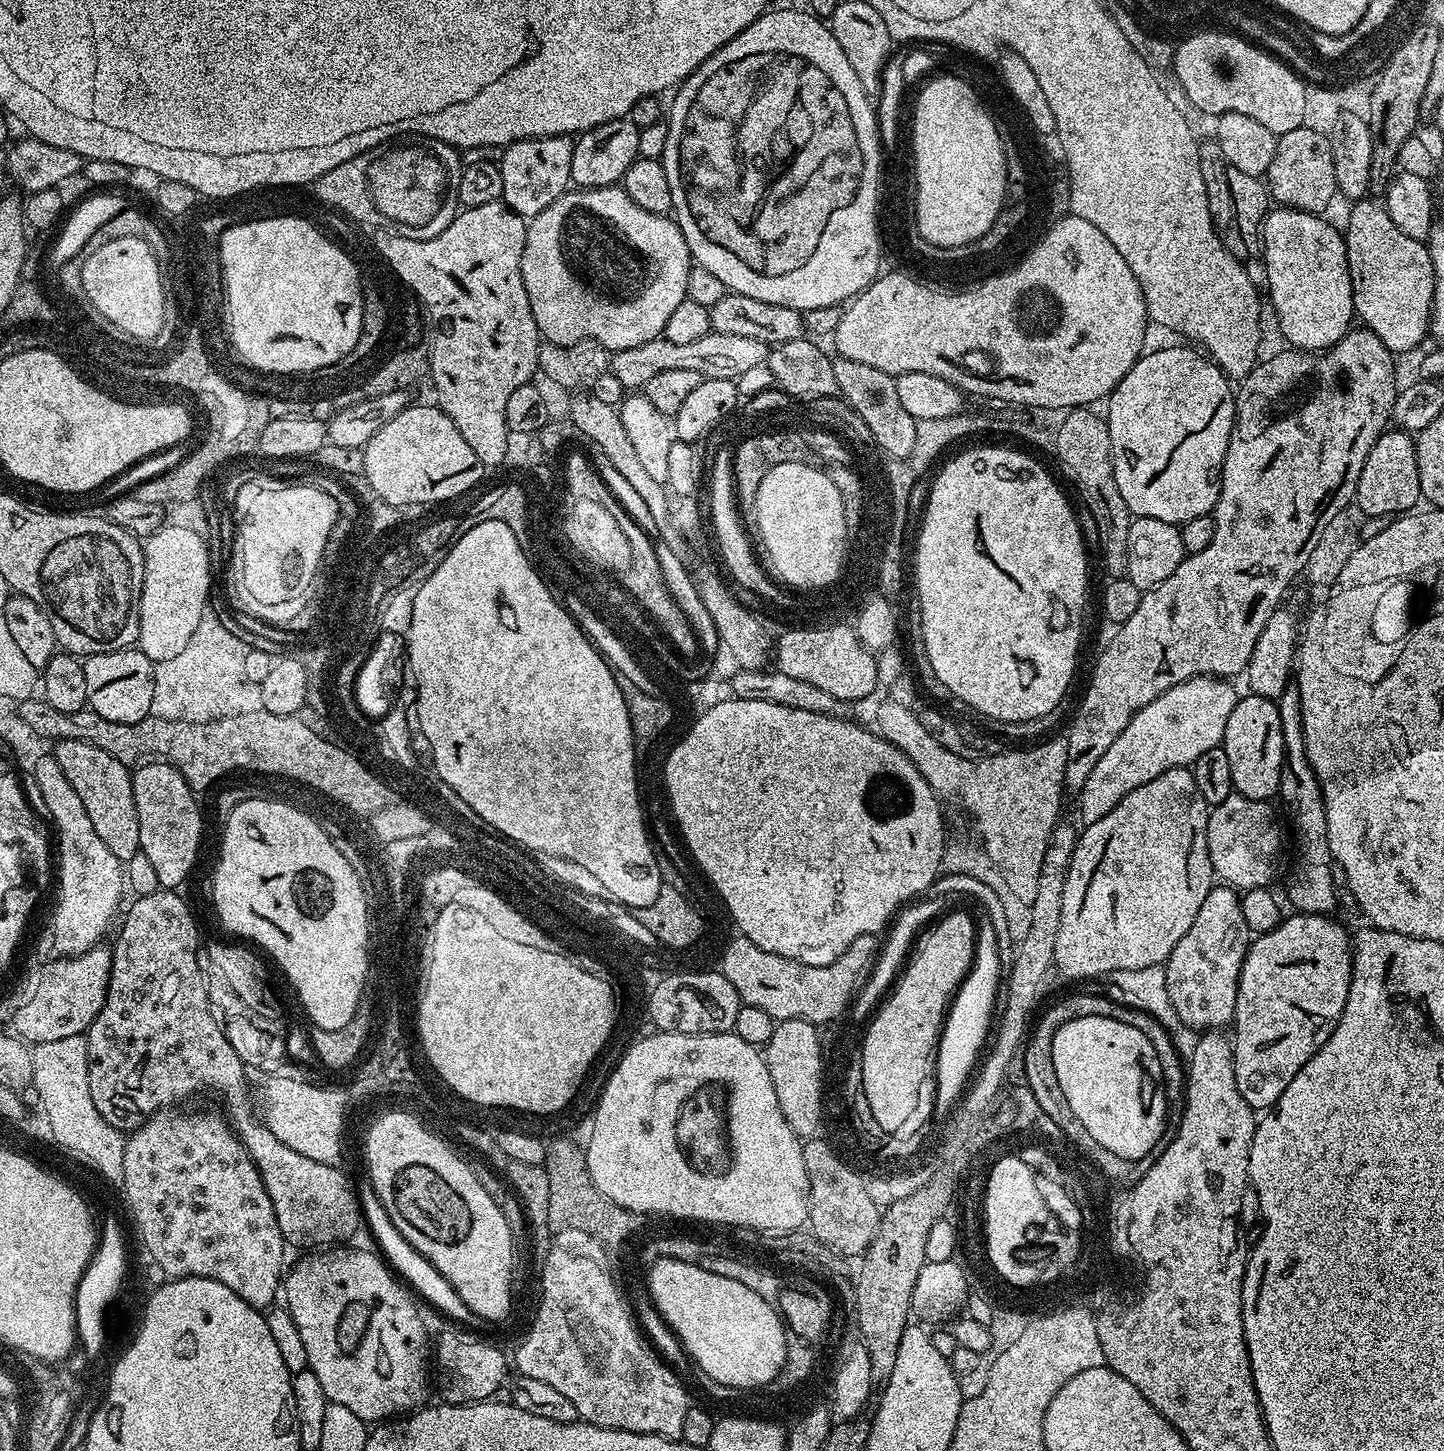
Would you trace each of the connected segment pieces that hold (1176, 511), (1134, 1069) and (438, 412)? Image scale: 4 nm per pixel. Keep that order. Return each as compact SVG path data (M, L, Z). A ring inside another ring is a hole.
M1181 346L1174 350L1158 350L1158 354L1143 354L1139 360L1134 362L1131 370L1124 375L1122 382L1118 382L1118 386L1112 391L1112 395L1107 397L1107 404L1106 419L1110 430L1114 482L1118 482L1118 494L1122 494L1122 502L1126 502L1126 506L1133 517L1149 516L1150 518L1158 518L1158 522L1170 522L1179 526L1190 522L1190 518L1209 515L1218 502L1220 471L1222 470L1222 462L1226 458L1226 446L1230 442L1232 424L1236 420L1234 388L1229 377L1224 375L1224 371L1203 351L1192 346Z
M1074 1018L1066 1022L1066 1026L1058 1030L1058 1034L1054 1034L1052 1061L1054 1074L1058 1074L1058 1086L1062 1086L1062 1094L1066 1094L1070 1110L1074 1110L1074 1118L1078 1118L1078 1122L1082 1122L1082 1126L1090 1130L1090 1138L1094 1138L1094 1142L1100 1143L1119 1161L1139 1162L1143 1156L1151 1157L1157 1151L1161 1143L1160 1135L1164 1132L1164 1119L1168 1116L1170 1099L1163 1080L1162 1066L1159 1065L1150 1039L1142 1034L1142 1030L1130 1026L1125 1020L1114 1022L1114 1018Z
M409 403L402 414L394 414L374 438L363 447L365 466L363 479L368 479L373 497L385 504L408 502L430 502L439 496L448 496L455 501L462 492L468 492L486 472L478 462L474 450L458 434L458 426L446 418L442 409L435 403Z

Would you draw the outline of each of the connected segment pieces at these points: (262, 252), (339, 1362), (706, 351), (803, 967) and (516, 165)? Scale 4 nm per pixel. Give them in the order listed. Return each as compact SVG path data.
M245 219L242 224L233 223L220 237L220 260L226 266L225 282L228 295L228 325L234 330L234 343L239 344L240 352L248 356L248 360L256 360L257 366L275 369L299 369L311 372L319 368L337 364L344 356L350 355L363 330L364 294L361 288L360 269L348 264L332 244L327 244L308 228L308 224L300 224L300 220L268 220L268 224L256 224Z
M332 1246L327 1250L316 1250L311 1254L304 1254L296 1265L289 1267L286 1279L282 1284L282 1300L288 1309L288 1313L294 1318L294 1326L298 1326L298 1335L302 1337L302 1346L306 1346L307 1367L318 1378L322 1390L326 1393L329 1404L346 1406L346 1410L358 1414L366 1422L388 1422L393 1418L403 1417L413 1410L419 1409L425 1403L424 1395L428 1392L428 1362L430 1366L430 1338L428 1342L428 1328L420 1317L420 1308L417 1297L397 1277L392 1268L375 1251L363 1252L360 1248L348 1248L352 1246Z
M710 331L695 342L670 342L663 336L650 342L642 342L642 346L630 346L630 350L618 350L611 353L610 370L618 382L626 390L642 390L654 374L662 374L662 370L694 370L706 380L736 381L747 369L765 363L770 351L769 345L755 338L741 335L724 334Z
M862 934L826 966L810 966L797 960L787 960L778 954L770 954L742 935L735 937L734 950L727 952L718 964L720 971L740 995L741 1005L758 1006L766 1010L770 1018L781 1020L828 1019L843 1008L851 988L861 981L872 956L879 956L882 947L877 934Z
M546 136L538 140L516 140L499 153L502 170L502 199L519 216L531 218L542 214L550 202L569 191L572 184L573 141L568 136Z

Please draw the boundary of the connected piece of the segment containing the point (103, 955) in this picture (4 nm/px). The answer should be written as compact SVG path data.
M97 946L77 956L66 956L63 963L49 968L36 999L20 1012L17 1021L20 1030L16 1036L32 1046L58 1042L58 1038L84 1036L106 1002L111 973L111 947Z

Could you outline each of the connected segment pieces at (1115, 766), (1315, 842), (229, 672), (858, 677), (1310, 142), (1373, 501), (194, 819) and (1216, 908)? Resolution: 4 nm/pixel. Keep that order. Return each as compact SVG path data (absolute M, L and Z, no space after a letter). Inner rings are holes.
M1195 676L1142 706L1130 718L1126 730L1114 738L1114 746L1098 758L1098 766L1090 770L1090 778L1086 778L1086 786L1078 794L1083 823L1090 825L1098 818L1106 818L1130 790L1138 790L1138 786L1158 778L1166 769L1187 768L1206 750L1221 747L1230 710L1234 710L1238 699L1238 692L1228 684L1219 676Z
M1294 686L1285 687L1276 705L1278 718L1282 718L1282 742L1284 743L1284 765L1280 775L1278 800L1288 804L1288 816L1292 819L1292 828L1297 832L1296 844L1300 847L1300 853L1296 856L1296 869L1293 870L1292 881L1288 884L1288 900L1293 904L1296 912L1332 914L1335 913L1335 908L1338 908L1338 897L1332 881L1334 861L1326 838L1326 806L1322 798L1322 790L1306 758L1300 691Z
M212 610L202 614L190 646L175 658L156 664L154 702L151 715L191 724L208 724L227 716L258 712L262 709L260 682L250 676L246 667L252 650L237 634L222 626Z
M836 622L829 623L825 628L792 628L781 634L780 641L775 641L775 667L782 674L790 674L790 678L798 678L798 682L810 682L839 700L864 700L878 688L876 670L870 670L873 653L854 652L854 648L848 650L838 644L834 646L834 642L844 642L842 636L844 634L836 634Z
M1303 127L1279 136L1274 162L1270 162L1266 173L1266 183L1268 193L1277 205L1303 212L1323 213L1323 208L1338 196L1329 138Z
M1386 430L1374 442L1370 454L1366 454L1366 462L1356 487L1355 507L1360 507L1365 517L1395 518L1413 511L1421 500L1415 439L1403 430Z
M153 759L144 762L132 772L134 802L138 810L138 838L140 851L150 858L150 866L158 873L156 879L164 890L176 890L180 883L192 872L196 859L200 856L200 839L204 836L204 816L200 813L200 804L196 801L197 793L188 785L186 778L173 764Z
M1213 886L1210 894L1206 894L1206 902L1202 902L1202 910L1198 910L1198 918L1194 918L1194 926L1186 930L1182 942L1174 946L1163 965L1166 980L1164 988L1170 990L1170 1002L1178 1014L1181 1025L1193 1030L1224 1030L1233 1023L1238 1002L1238 982L1244 959L1248 953L1250 933L1246 926L1246 918L1242 918L1240 905L1241 893L1229 886Z

